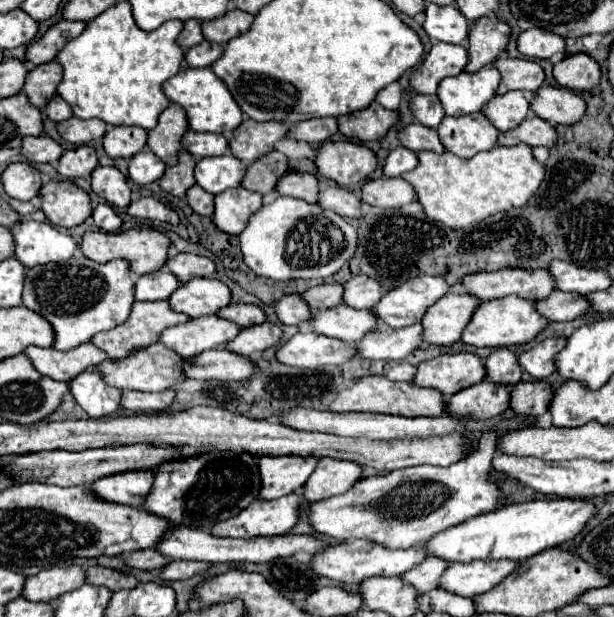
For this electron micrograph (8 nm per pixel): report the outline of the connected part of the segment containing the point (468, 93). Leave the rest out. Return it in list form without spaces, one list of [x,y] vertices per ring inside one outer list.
[[[492,66],[474,74],[462,72],[452,78],[444,78],[438,86],[438,98],[448,116],[464,116],[480,112],[488,100],[496,94],[500,84],[500,72]]]

